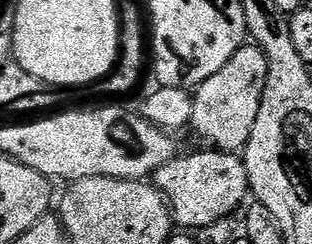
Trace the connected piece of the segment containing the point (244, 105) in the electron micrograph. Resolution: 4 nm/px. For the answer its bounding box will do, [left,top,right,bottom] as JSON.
[190,44,267,151]

